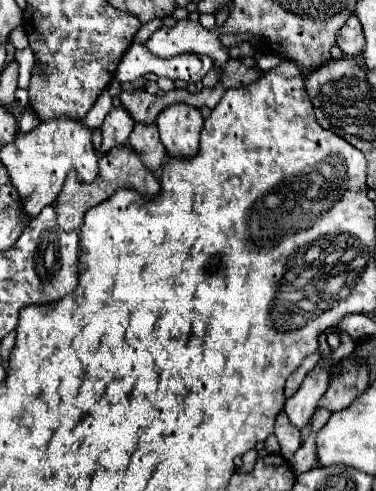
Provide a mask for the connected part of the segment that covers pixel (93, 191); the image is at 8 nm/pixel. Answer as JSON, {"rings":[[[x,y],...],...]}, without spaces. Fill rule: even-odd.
{"rings":[[[130,146],[114,148],[114,150],[110,150],[108,154],[100,156],[100,174],[98,174],[98,178],[96,178],[94,182],[90,182],[90,184],[80,182],[74,172],[68,174],[68,178],[66,178],[66,182],[64,182],[62,190],[60,190],[60,194],[58,194],[58,198],[56,198],[58,224],[60,224],[64,230],[68,230],[68,232],[80,230],[82,220],[84,220],[84,214],[86,214],[92,206],[96,206],[96,204],[108,200],[108,198],[110,198],[116,190],[120,190],[120,188],[136,190],[138,194],[142,194],[142,196],[148,198],[148,200],[152,200],[152,198],[158,196],[158,192],[160,192],[160,184],[158,184],[154,172],[150,172],[150,170],[142,164],[140,156],[138,156]]]}

